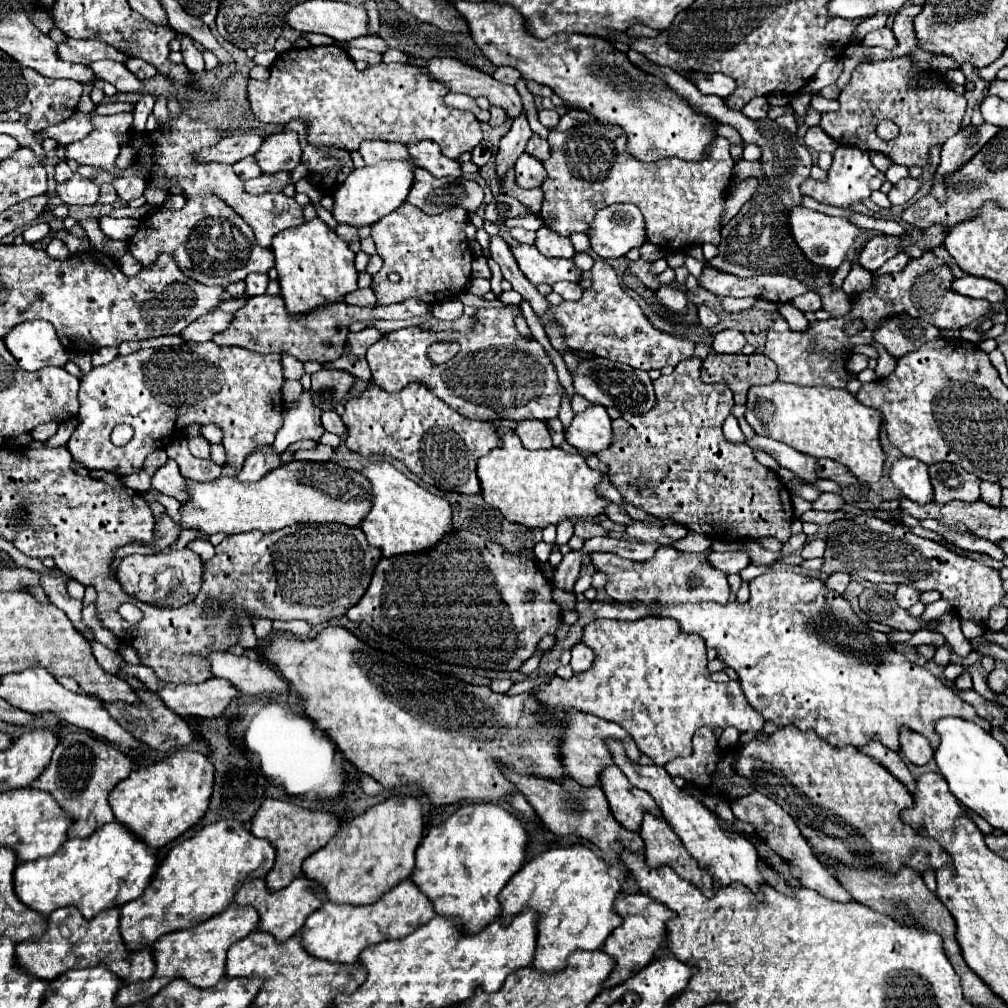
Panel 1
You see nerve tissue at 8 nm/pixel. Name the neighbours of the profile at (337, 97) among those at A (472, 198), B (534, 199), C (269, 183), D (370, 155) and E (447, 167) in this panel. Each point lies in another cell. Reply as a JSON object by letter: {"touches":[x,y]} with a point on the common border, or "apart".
{"A":"apart","B":"apart","C":"apart","D":{"touches":[382,140]},"E":{"touches":[437,144]}}

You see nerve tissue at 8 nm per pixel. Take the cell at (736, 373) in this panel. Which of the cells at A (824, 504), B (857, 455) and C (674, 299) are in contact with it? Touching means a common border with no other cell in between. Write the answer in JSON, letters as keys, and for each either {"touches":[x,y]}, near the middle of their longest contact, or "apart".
{"A":"apart","B":{"touches":[755,385]},"C":"apart"}

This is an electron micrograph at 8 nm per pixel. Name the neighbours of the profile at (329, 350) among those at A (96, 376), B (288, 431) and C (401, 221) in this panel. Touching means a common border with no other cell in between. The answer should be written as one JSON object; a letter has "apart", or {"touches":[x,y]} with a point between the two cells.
{"A":{"touches":[244,348]},"B":"apart","C":{"touches":[403,300]}}

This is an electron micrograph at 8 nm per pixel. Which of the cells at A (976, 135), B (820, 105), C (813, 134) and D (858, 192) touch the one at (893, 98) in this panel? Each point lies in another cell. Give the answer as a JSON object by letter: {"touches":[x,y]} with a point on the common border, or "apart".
{"A":{"touches":[951,136]},"B":{"touches":[834,110]},"C":{"touches":[828,134]},"D":{"touches":[854,147]}}

